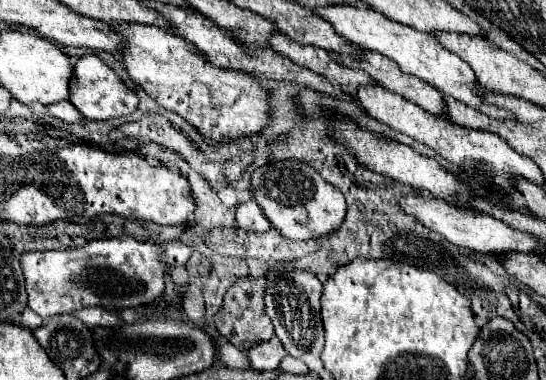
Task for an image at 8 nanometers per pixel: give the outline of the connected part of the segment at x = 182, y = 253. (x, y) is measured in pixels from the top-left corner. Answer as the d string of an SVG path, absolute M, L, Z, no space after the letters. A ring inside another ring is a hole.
M179 240L177 242L163 242L161 244L161 258L167 260L171 266L181 266L181 264L187 264L189 256L191 256L191 248L181 244Z

